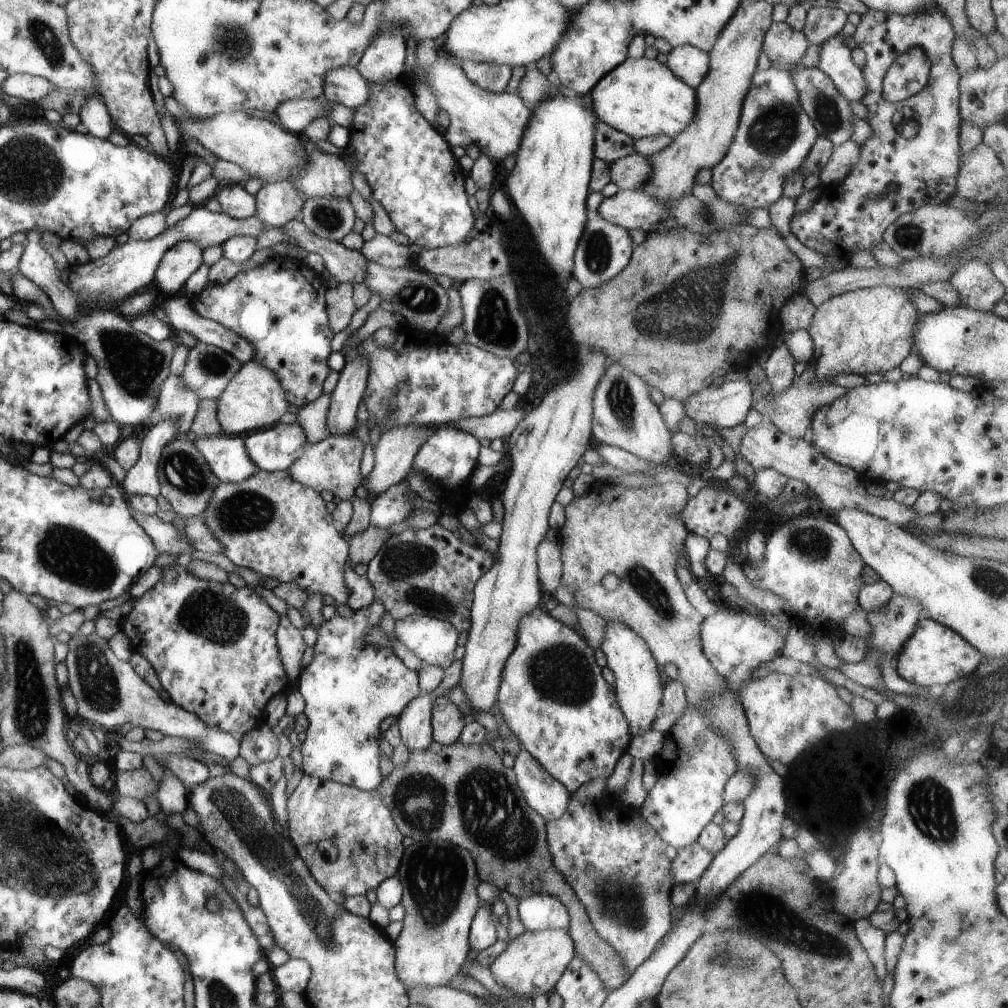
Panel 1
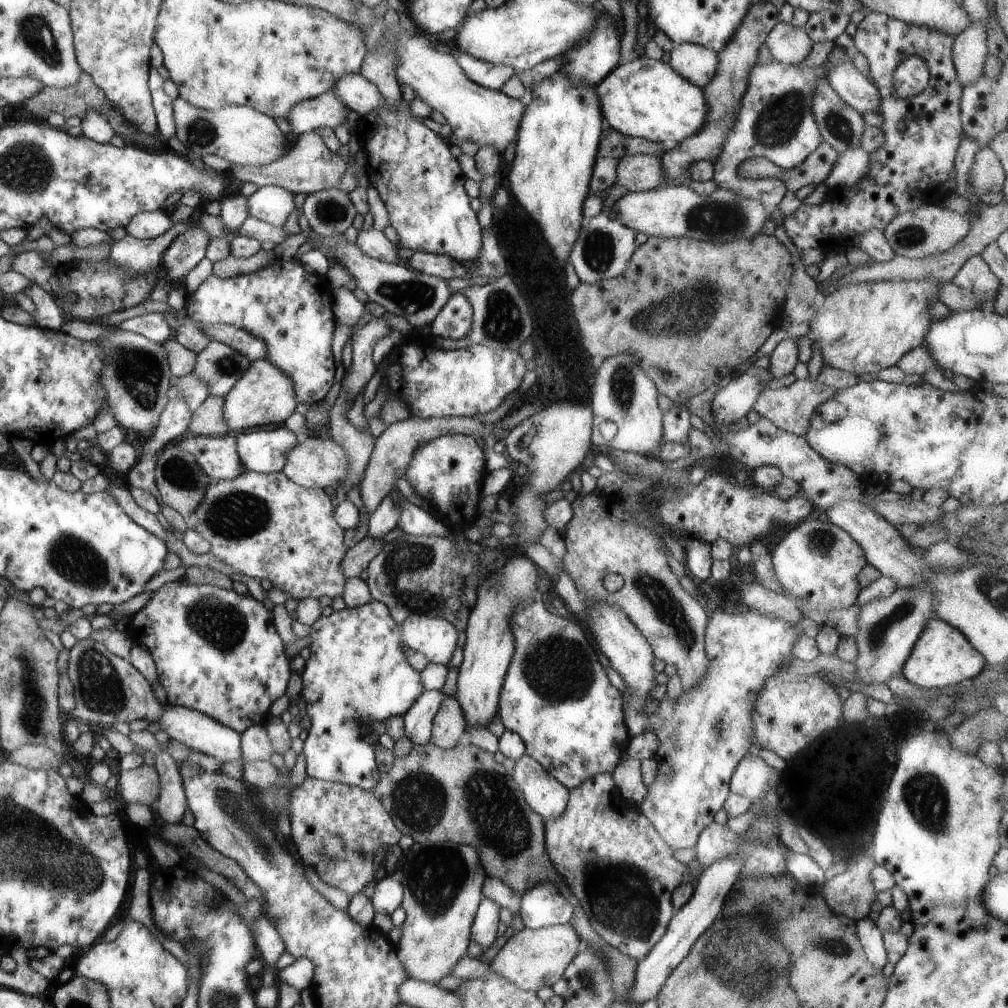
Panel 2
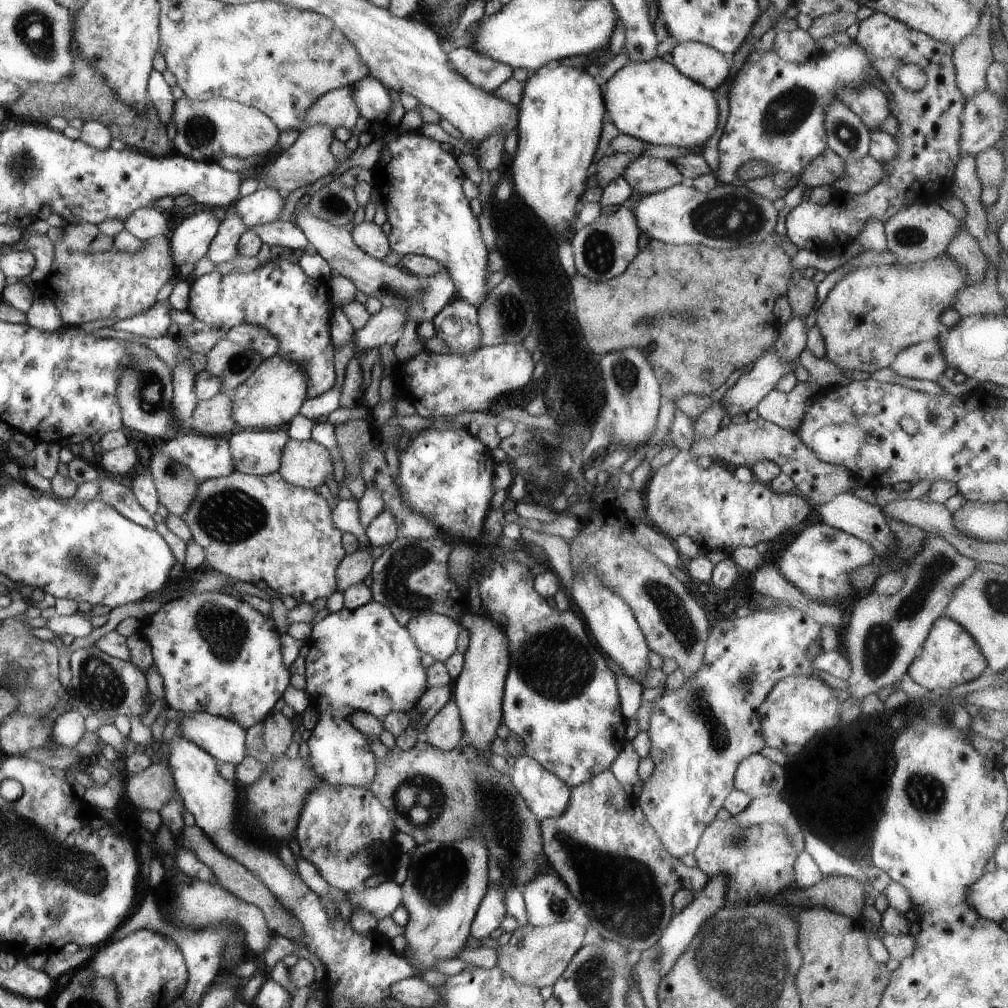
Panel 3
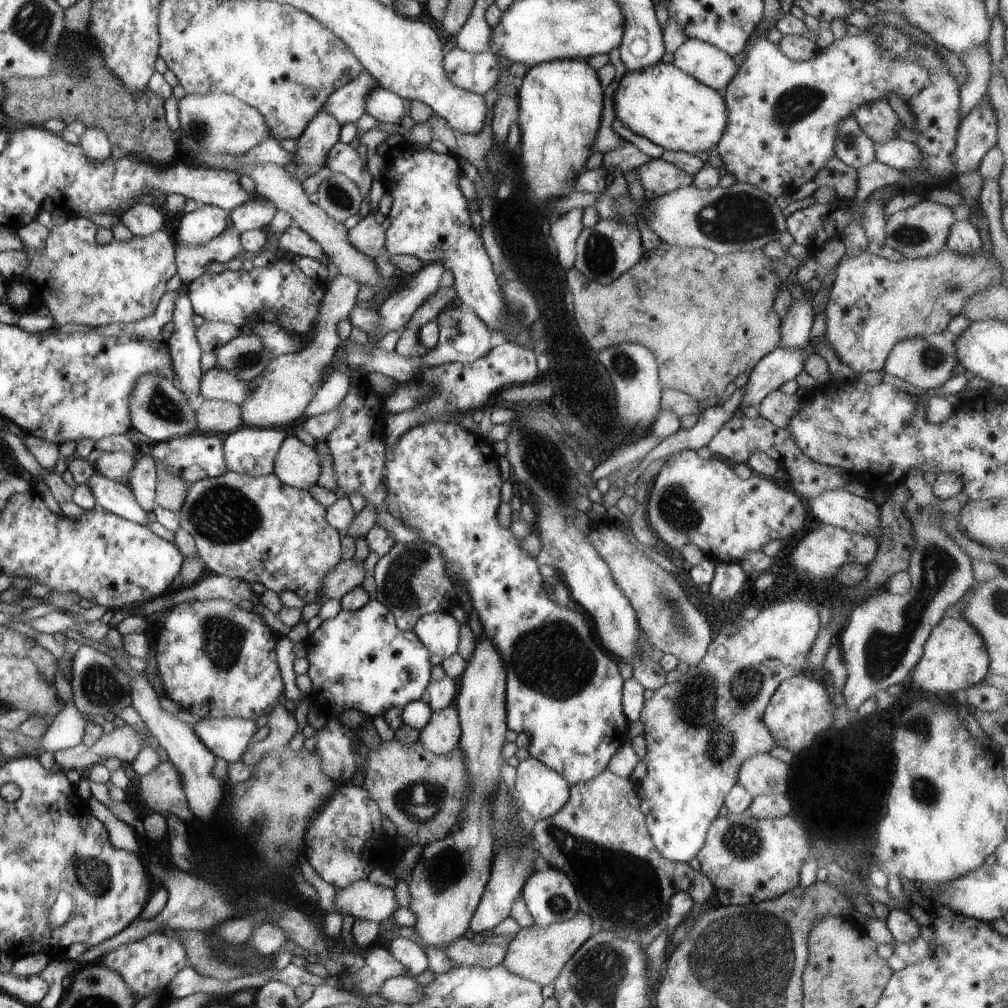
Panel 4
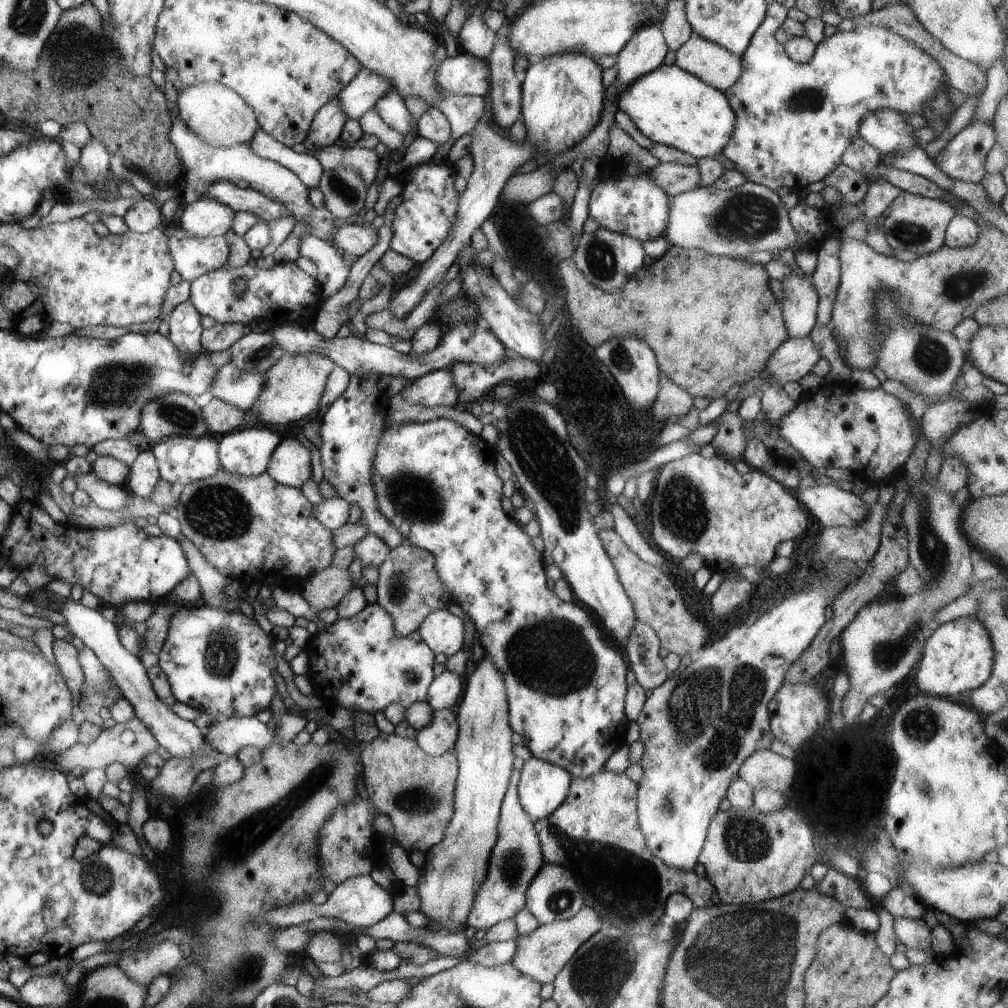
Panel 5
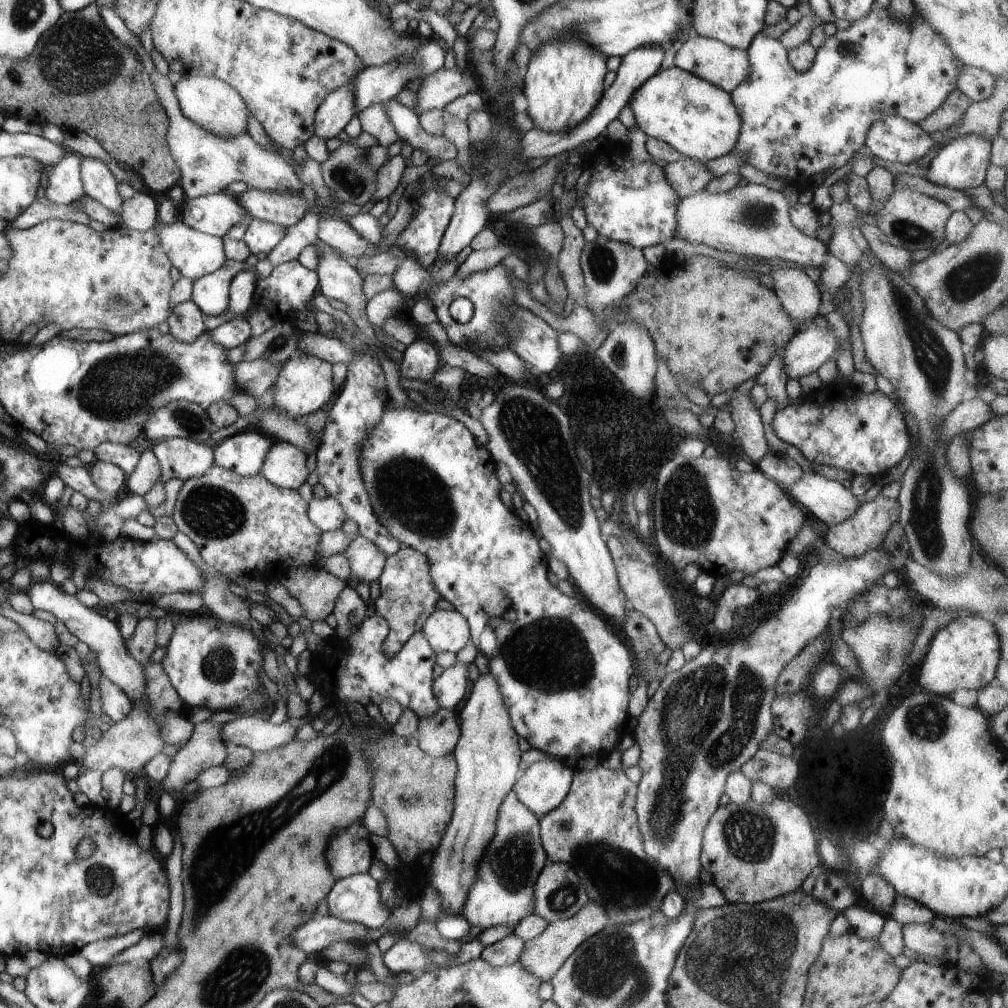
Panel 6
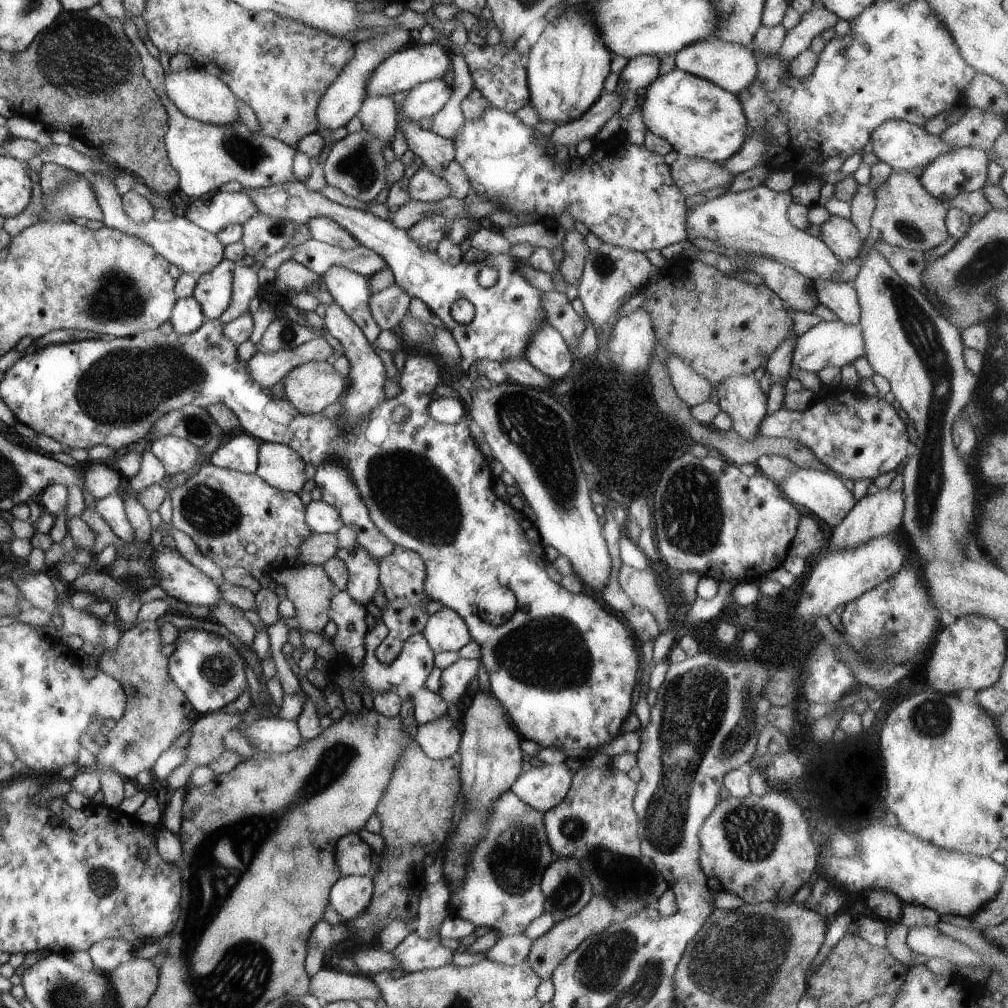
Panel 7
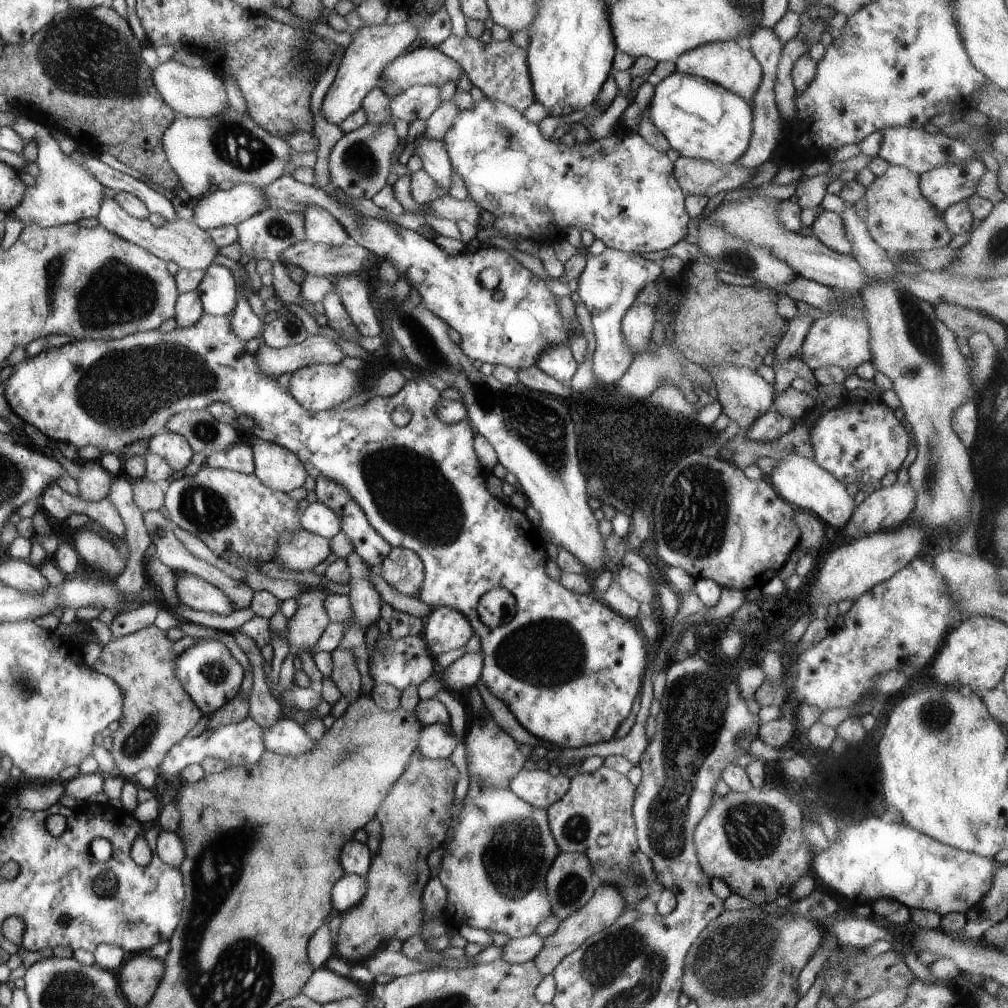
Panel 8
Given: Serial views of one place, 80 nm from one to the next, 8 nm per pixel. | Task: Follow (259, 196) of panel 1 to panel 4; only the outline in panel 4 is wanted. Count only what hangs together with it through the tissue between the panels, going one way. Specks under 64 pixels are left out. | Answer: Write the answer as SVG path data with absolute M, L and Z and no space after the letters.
M258 197L240 208L234 208L230 214L233 226L242 234L258 228L266 230L276 213L276 206L270 200Z

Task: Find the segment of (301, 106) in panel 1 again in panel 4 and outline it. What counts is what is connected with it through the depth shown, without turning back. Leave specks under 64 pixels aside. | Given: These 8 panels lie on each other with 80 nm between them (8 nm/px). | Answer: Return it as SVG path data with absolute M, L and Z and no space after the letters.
M366 70L355 80L336 90L322 106L321 112L332 114L340 124L355 124L364 114L366 98L380 84Z

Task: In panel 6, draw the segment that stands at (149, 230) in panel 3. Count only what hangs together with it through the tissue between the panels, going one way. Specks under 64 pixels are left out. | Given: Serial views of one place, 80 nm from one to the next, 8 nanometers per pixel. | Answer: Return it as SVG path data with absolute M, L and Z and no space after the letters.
M139 188L132 199L124 200L121 205L123 226L136 231L148 231L158 222L158 198L150 192Z

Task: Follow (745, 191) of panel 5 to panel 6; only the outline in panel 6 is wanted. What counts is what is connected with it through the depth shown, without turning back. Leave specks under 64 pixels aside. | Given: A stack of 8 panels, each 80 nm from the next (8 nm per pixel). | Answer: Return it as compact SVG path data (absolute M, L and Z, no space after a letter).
M750 181L729 192L710 194L707 190L683 197L677 207L675 237L691 245L704 244L710 248L772 259L779 257L799 265L799 268L822 269L829 249L816 238L808 237L791 224L790 204L781 191Z

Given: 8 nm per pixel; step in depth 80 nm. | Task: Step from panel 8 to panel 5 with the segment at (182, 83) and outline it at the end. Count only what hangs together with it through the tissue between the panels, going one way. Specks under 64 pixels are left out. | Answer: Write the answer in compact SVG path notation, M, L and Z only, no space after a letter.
M196 82L192 86L183 86L178 92L176 107L180 120L188 124L196 136L200 136L206 144L212 146L234 146L234 144L250 144L250 140L256 136L258 128L261 128L256 120L254 110L247 101L232 88L220 84L220 82Z

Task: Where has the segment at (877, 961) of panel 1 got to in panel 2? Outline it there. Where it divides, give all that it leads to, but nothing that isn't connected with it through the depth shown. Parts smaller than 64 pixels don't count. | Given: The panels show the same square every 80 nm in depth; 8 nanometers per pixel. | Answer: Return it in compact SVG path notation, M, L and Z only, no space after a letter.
M867 917L857 922L856 930L868 962L883 970L888 963L888 956L880 929Z

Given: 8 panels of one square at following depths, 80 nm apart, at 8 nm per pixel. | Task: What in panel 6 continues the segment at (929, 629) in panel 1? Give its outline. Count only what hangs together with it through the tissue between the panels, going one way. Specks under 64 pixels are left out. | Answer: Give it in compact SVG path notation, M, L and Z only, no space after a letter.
M960 614L958 618L933 634L926 657L920 662L920 682L925 692L951 697L964 688L976 690L993 683L1000 661L1000 642L989 617Z

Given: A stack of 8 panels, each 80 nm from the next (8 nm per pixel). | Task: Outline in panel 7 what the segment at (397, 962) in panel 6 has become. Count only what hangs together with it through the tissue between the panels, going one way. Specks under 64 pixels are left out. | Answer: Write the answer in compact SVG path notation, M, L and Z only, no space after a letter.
M415 932L408 934L396 948L388 950L401 965L405 973L450 965L454 949L441 946L441 939L435 936L429 941L421 939Z

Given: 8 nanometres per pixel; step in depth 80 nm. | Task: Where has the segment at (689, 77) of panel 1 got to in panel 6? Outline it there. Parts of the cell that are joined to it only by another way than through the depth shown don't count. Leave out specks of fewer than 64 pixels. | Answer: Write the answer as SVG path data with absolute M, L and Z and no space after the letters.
M693 31L690 32L688 40L677 49L674 67L694 74L706 80L706 82L714 84L717 88L730 93L748 78L748 74L750 74L750 56L748 56L746 50L732 48L724 42L699 36Z

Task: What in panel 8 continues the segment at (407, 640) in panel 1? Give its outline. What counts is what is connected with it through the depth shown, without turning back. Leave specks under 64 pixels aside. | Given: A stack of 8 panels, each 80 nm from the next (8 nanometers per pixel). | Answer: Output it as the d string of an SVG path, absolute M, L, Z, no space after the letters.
M438 607L425 618L422 637L436 658L442 652L462 648L474 634L468 619L459 610Z

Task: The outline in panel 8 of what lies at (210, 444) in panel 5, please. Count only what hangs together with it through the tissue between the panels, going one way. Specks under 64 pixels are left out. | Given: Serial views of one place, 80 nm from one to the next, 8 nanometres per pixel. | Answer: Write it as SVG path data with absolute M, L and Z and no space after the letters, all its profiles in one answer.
M168 430L151 437L148 450L167 460L174 471L184 470L195 453L182 435Z

